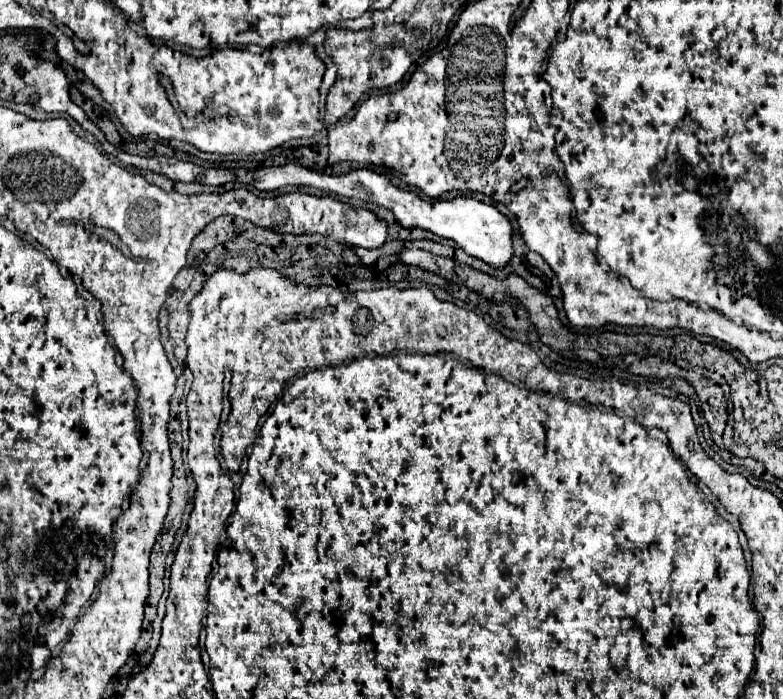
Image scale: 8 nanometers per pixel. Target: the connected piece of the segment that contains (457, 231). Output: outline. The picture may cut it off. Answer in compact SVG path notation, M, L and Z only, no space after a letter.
M284 164L284 166L270 166L270 168L258 168L258 170L244 170L242 182L250 180L258 190L278 190L284 186L314 186L316 190L324 194L338 194L346 198L358 198L370 204L378 204L388 208L400 226L404 228L422 228L432 234L438 234L442 238L454 240L466 254L476 256L496 268L502 268L512 258L512 228L510 220L500 214L494 206L484 204L470 196L454 196L450 200L432 200L432 204L424 198L420 198L414 192L406 192L390 184L390 180L374 170L360 168L352 170L342 176L328 176L314 172L310 168L304 168L300 164Z

